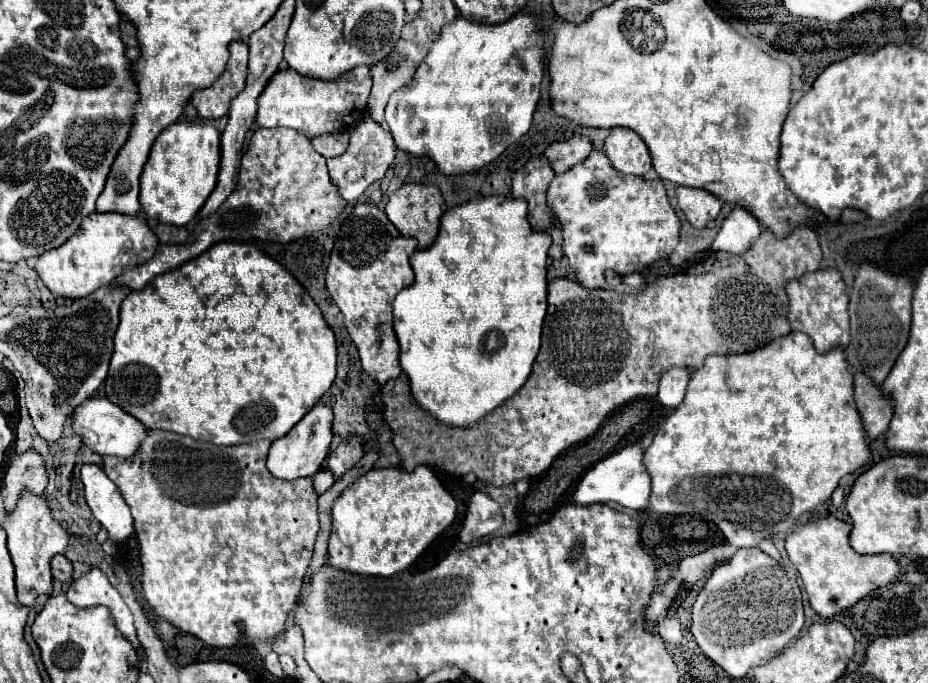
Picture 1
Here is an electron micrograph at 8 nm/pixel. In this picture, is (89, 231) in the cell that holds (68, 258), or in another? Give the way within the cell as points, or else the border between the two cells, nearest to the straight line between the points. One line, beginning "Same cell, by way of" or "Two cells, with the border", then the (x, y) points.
Same cell, by way of (68, 251)

